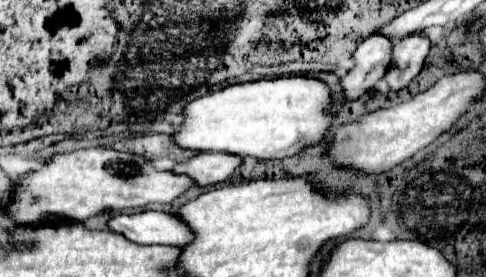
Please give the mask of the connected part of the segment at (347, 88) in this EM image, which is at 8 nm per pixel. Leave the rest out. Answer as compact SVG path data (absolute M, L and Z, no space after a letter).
M372 34L362 44L358 44L352 54L354 68L340 78L340 102L358 100L366 92L366 88L372 88L372 84L378 82L390 66L390 52L390 40L380 34Z

